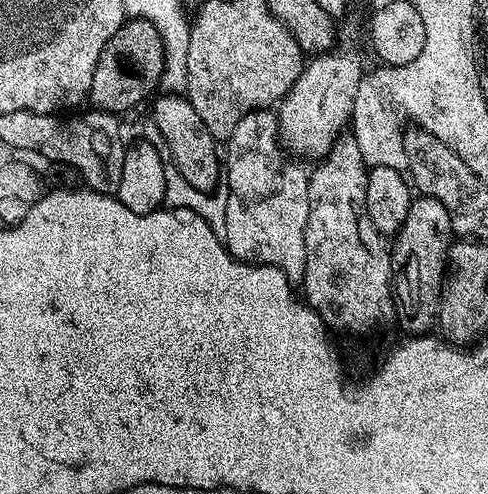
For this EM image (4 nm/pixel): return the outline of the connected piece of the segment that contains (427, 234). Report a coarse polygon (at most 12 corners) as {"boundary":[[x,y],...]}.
{"boundary":[[417,195],[390,248],[395,323],[438,324],[454,242],[446,206]]}

